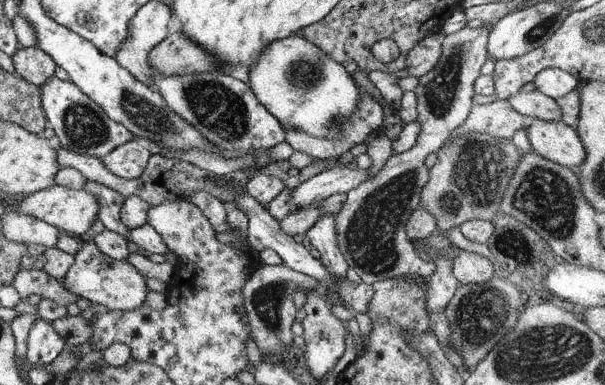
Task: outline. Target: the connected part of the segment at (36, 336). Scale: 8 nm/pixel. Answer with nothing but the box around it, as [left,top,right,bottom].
[27,317,67,367]

